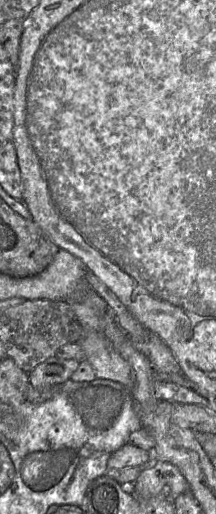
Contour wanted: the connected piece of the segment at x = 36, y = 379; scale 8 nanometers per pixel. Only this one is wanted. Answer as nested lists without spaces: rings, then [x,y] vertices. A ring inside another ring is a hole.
[[[48,358],[28,373],[29,383],[35,389],[45,389],[65,383],[75,372],[80,360]]]

